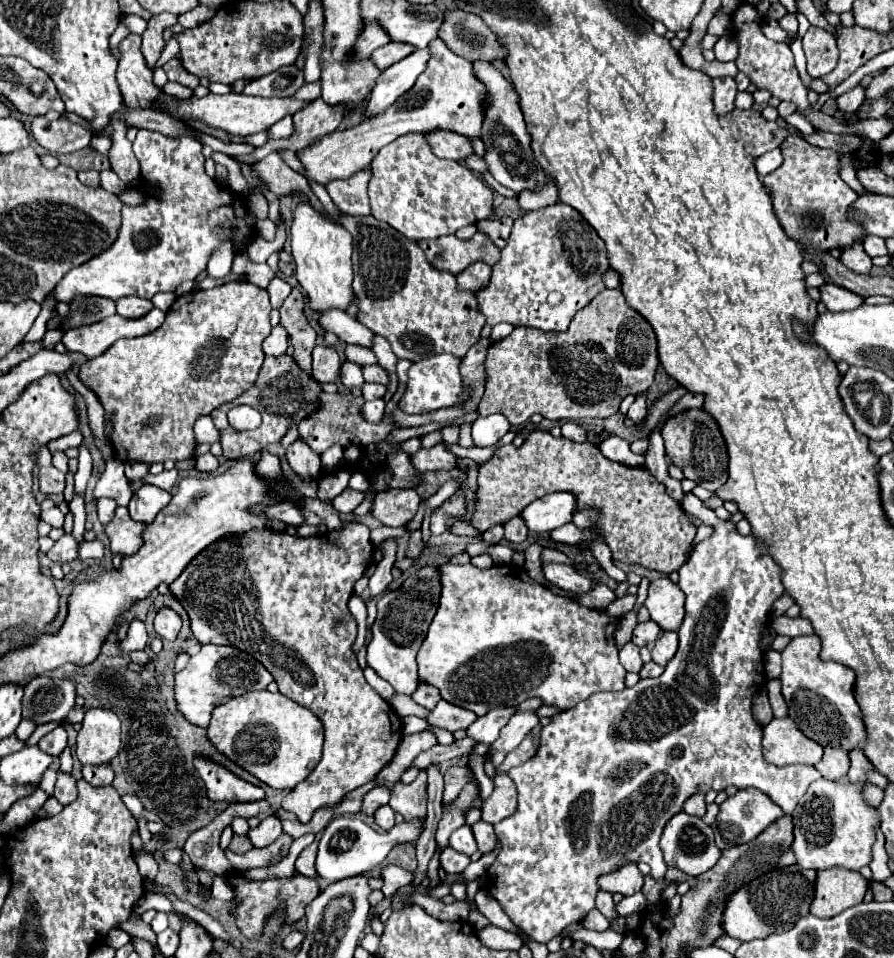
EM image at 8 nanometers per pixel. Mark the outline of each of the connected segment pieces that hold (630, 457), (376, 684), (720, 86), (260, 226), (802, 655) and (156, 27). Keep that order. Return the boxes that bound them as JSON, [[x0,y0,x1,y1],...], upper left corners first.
[[599,435,645,465],[364,666,395,701],[713,77,737,115],[255,219,276,241],[781,635,865,751],[143,13,177,67]]

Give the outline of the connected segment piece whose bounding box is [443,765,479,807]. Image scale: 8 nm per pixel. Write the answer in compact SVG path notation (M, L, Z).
M459 765L449 767L449 769L445 771L443 779L445 779L445 789L443 789L443 807L449 807L449 805L459 797L459 793L463 791L463 787L465 787L469 781L473 781L473 783L479 787L475 775L471 773L471 769L469 769L467 765L465 765L465 767L459 767Z

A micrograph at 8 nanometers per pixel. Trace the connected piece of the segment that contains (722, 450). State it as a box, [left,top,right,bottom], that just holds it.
[661,409,727,491]

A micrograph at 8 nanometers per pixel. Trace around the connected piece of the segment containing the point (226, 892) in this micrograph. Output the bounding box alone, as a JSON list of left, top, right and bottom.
[211,877,233,903]

